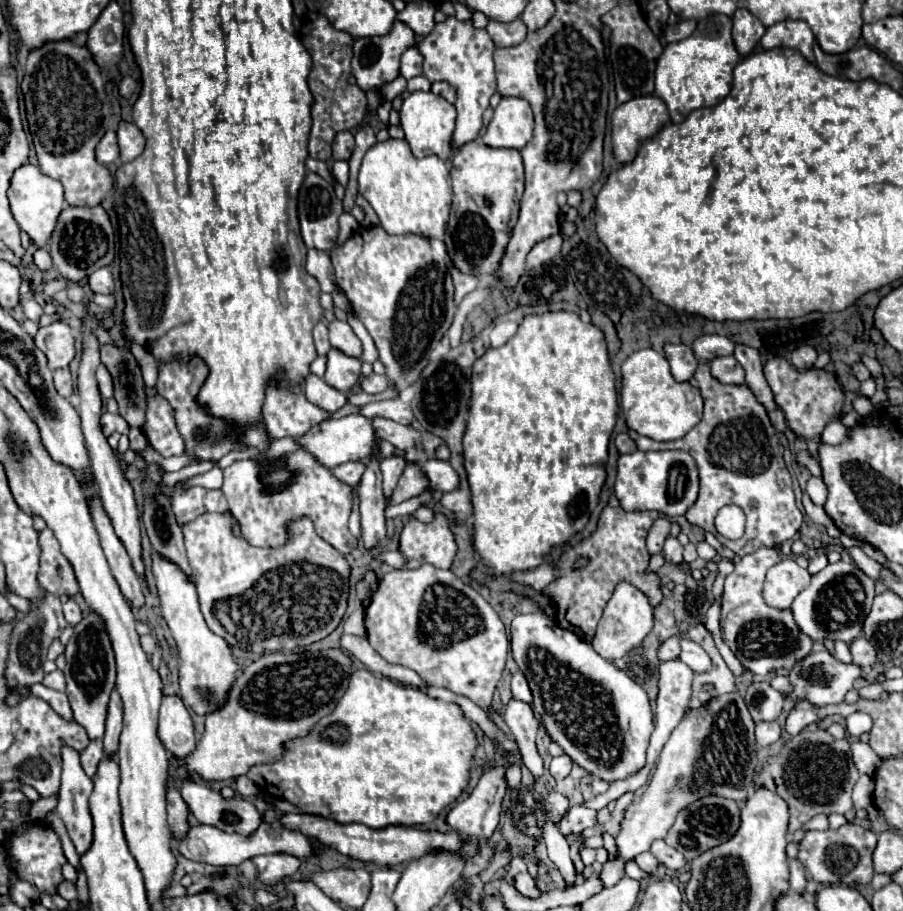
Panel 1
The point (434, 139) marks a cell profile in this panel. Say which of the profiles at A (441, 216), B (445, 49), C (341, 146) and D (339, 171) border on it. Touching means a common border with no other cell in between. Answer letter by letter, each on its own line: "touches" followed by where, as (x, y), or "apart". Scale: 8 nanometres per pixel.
A: touches (424, 156)
B: touches (454, 127)
C: apart
D: apart

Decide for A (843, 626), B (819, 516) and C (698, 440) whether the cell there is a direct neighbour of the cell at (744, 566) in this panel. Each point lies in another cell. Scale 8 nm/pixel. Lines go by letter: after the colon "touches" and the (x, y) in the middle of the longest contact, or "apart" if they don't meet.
A: touches (800, 628)
B: apart
C: touches (759, 548)

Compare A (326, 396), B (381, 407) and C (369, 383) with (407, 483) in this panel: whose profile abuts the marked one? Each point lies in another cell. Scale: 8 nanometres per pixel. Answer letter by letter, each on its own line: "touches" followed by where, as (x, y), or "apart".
A: apart
B: apart
C: apart

